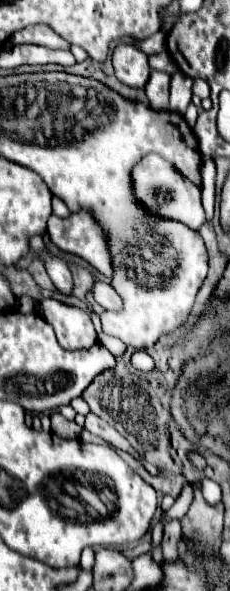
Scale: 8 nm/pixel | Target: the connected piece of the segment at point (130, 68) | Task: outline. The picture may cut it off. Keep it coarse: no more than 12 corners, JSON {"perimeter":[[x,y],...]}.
{"perimeter":[[129,43],[115,47],[117,79],[145,87],[147,55]]}

